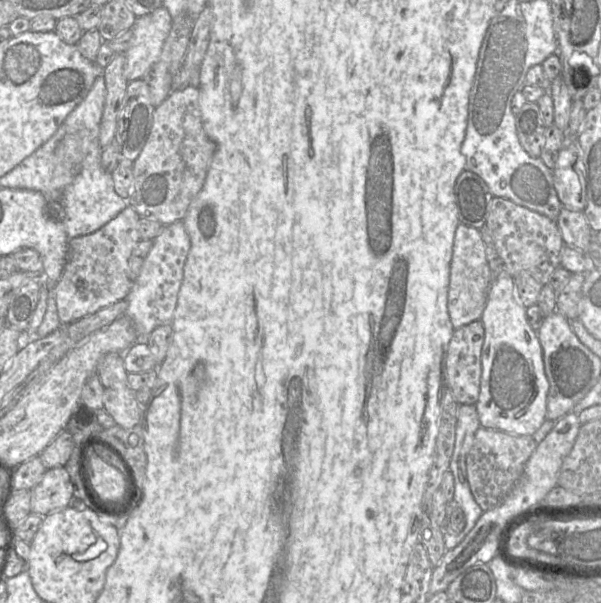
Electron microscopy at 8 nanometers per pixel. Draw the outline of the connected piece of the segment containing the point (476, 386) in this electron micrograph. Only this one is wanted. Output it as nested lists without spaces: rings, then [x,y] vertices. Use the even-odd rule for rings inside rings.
[[[481,320],[454,330],[447,353],[447,386],[460,404],[474,405],[480,394],[485,328]]]

